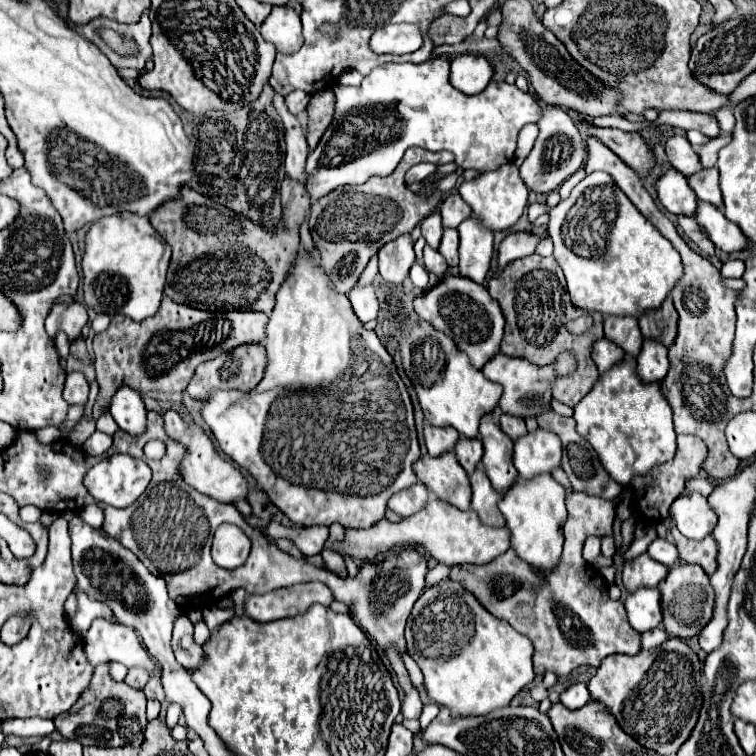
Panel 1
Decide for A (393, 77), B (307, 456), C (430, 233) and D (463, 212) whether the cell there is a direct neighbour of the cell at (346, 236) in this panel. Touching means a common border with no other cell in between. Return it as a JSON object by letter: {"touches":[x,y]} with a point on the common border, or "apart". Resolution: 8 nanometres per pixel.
{"A":{"touches":[391,171]},"B":{"touches":[327,276]},"C":{"touches":[428,214]},"D":{"touches":[440,201]}}

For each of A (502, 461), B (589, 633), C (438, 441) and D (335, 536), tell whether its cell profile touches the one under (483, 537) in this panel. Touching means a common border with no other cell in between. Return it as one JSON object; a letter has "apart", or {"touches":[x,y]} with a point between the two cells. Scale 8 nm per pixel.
{"A":"apart","B":{"touches":[483,563]},"C":"apart","D":{"touches":[341,539]}}

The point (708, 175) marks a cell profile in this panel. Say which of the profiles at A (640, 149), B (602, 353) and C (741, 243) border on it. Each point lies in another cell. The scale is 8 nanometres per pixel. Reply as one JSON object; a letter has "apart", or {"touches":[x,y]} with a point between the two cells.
{"A":"apart","B":"apart","C":{"touches":[711,205]}}

